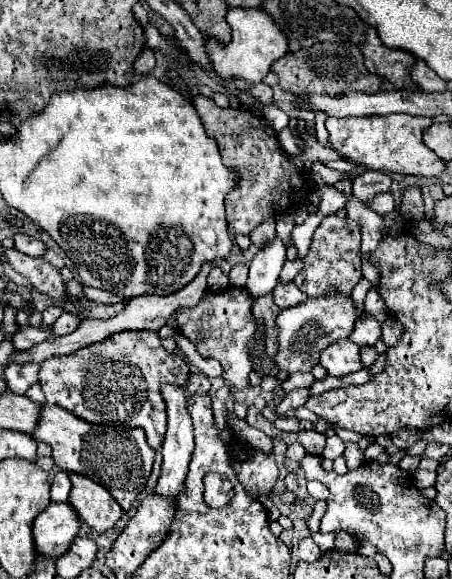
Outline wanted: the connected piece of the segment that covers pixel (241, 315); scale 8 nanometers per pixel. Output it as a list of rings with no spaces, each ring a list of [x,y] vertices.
[[[230,286],[222,292],[206,290],[194,308],[182,308],[176,312],[180,334],[190,338],[204,358],[216,358],[222,364],[222,380],[234,390],[248,388],[248,374],[254,370],[250,362],[250,350],[246,350],[246,346],[250,346],[250,338],[254,338],[254,316],[250,312],[252,302],[254,300],[244,288]]]

